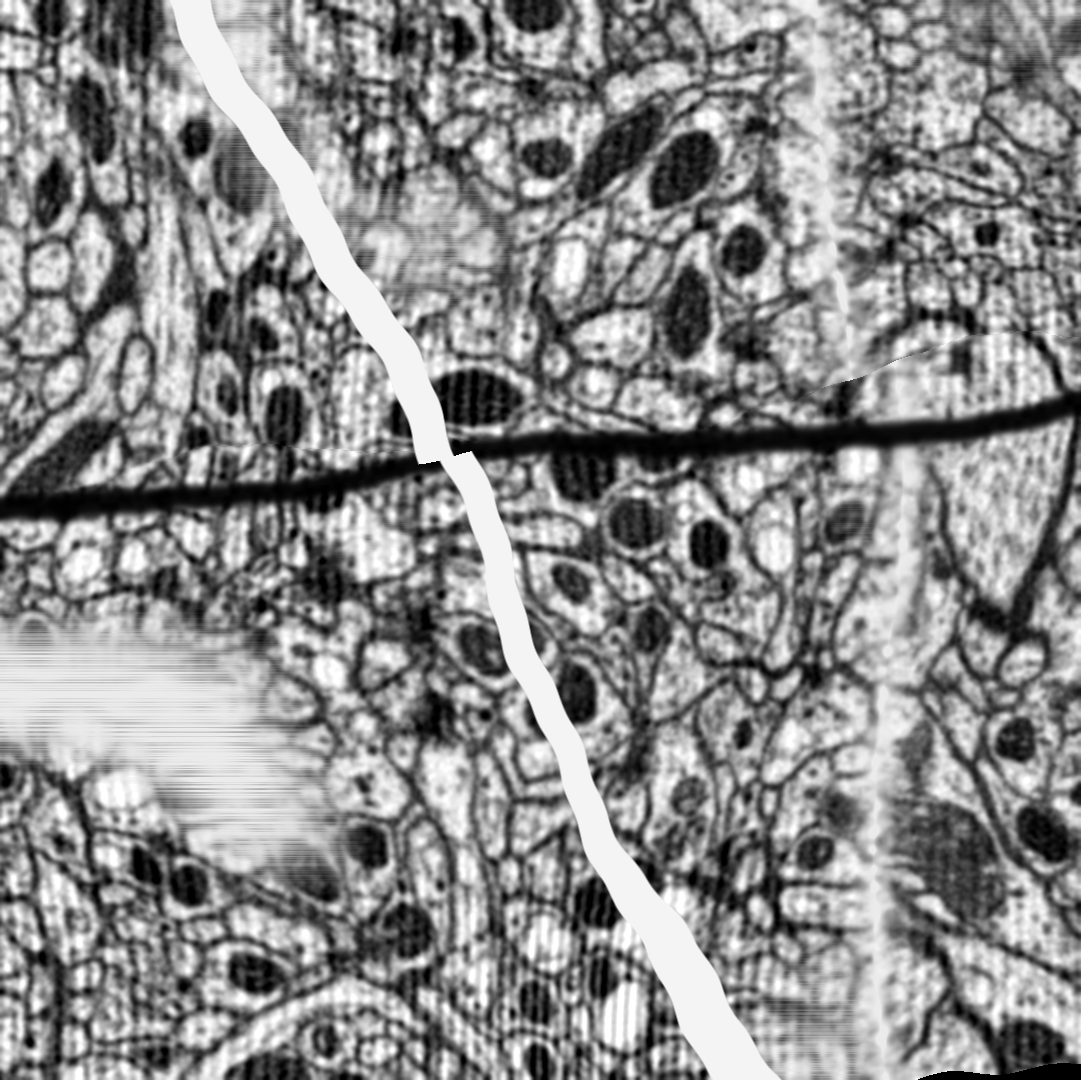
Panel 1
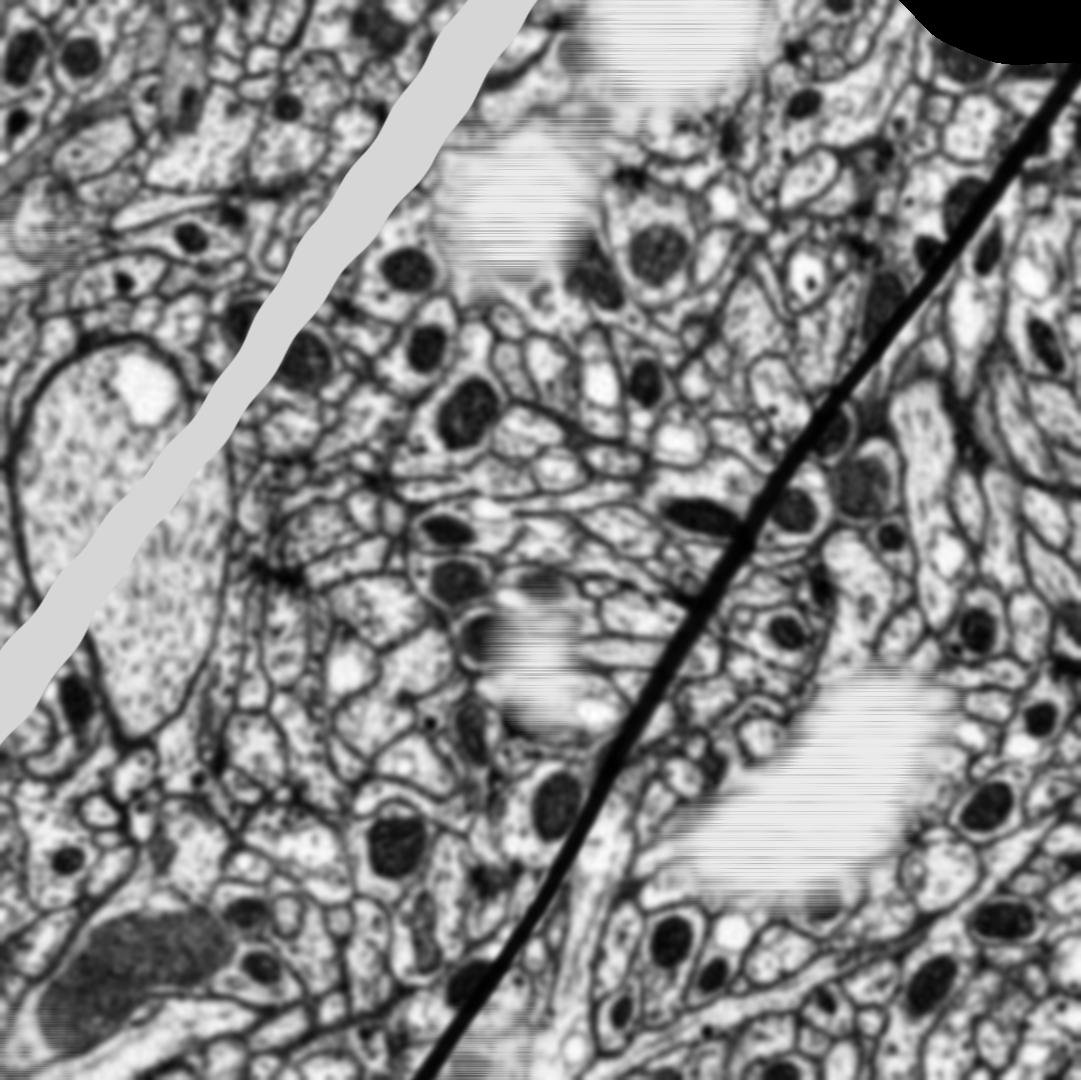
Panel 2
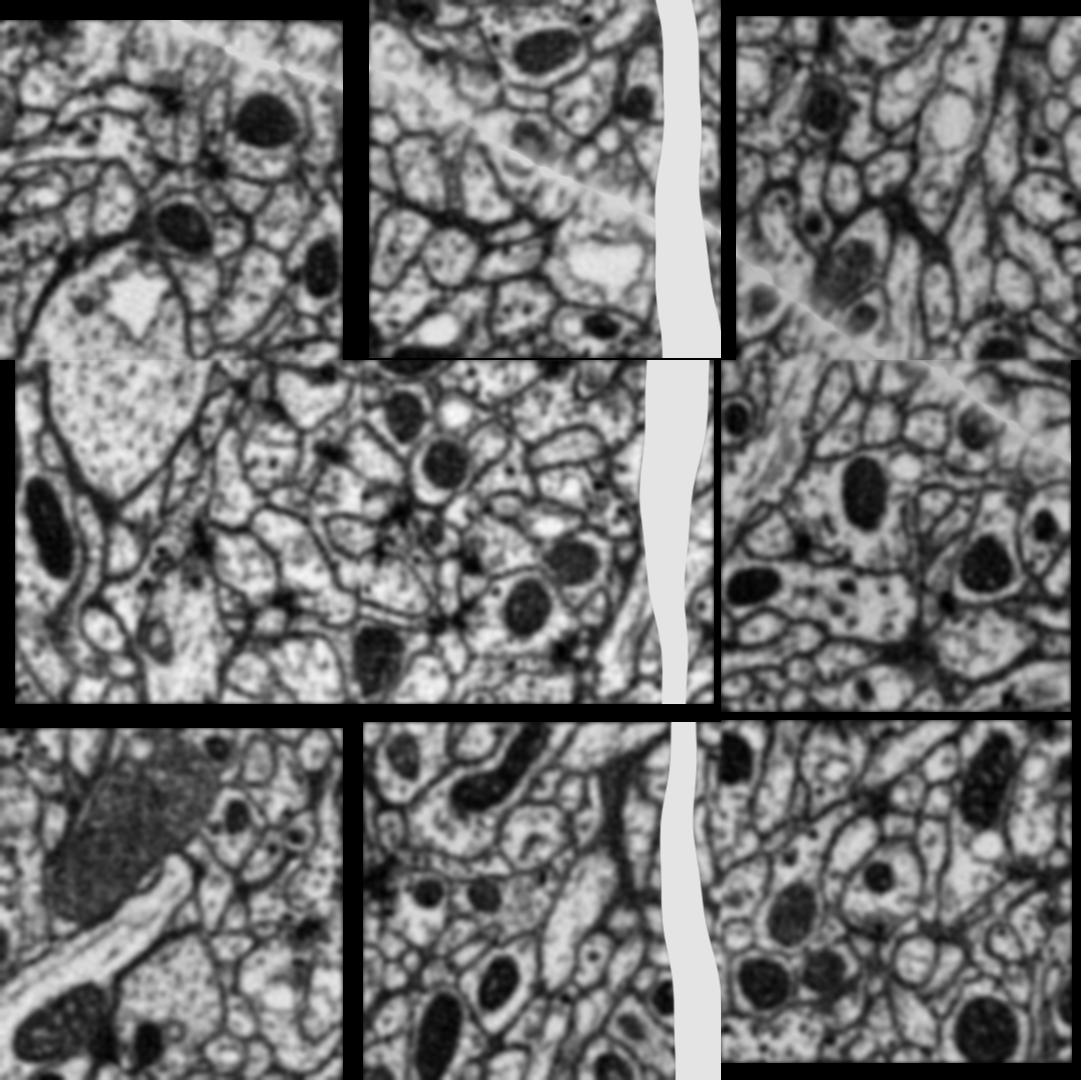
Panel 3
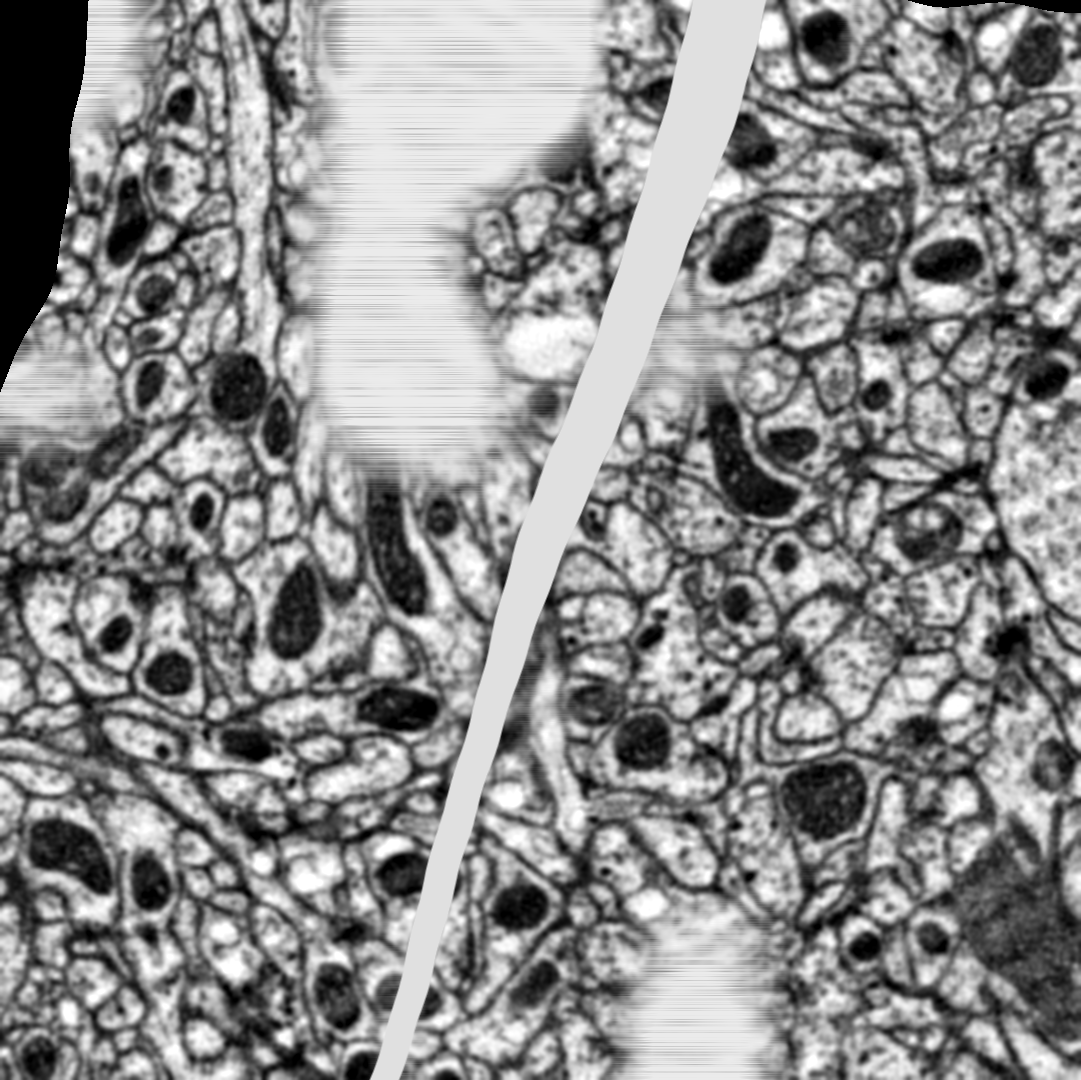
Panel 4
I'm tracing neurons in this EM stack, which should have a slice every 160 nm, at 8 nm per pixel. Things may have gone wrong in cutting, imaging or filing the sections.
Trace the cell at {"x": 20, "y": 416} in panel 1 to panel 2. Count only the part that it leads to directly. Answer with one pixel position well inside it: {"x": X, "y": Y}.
{"x": 1078, "y": 554}

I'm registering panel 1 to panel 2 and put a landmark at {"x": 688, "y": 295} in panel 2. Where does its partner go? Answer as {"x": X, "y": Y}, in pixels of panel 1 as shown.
{"x": 503, "y": 180}

